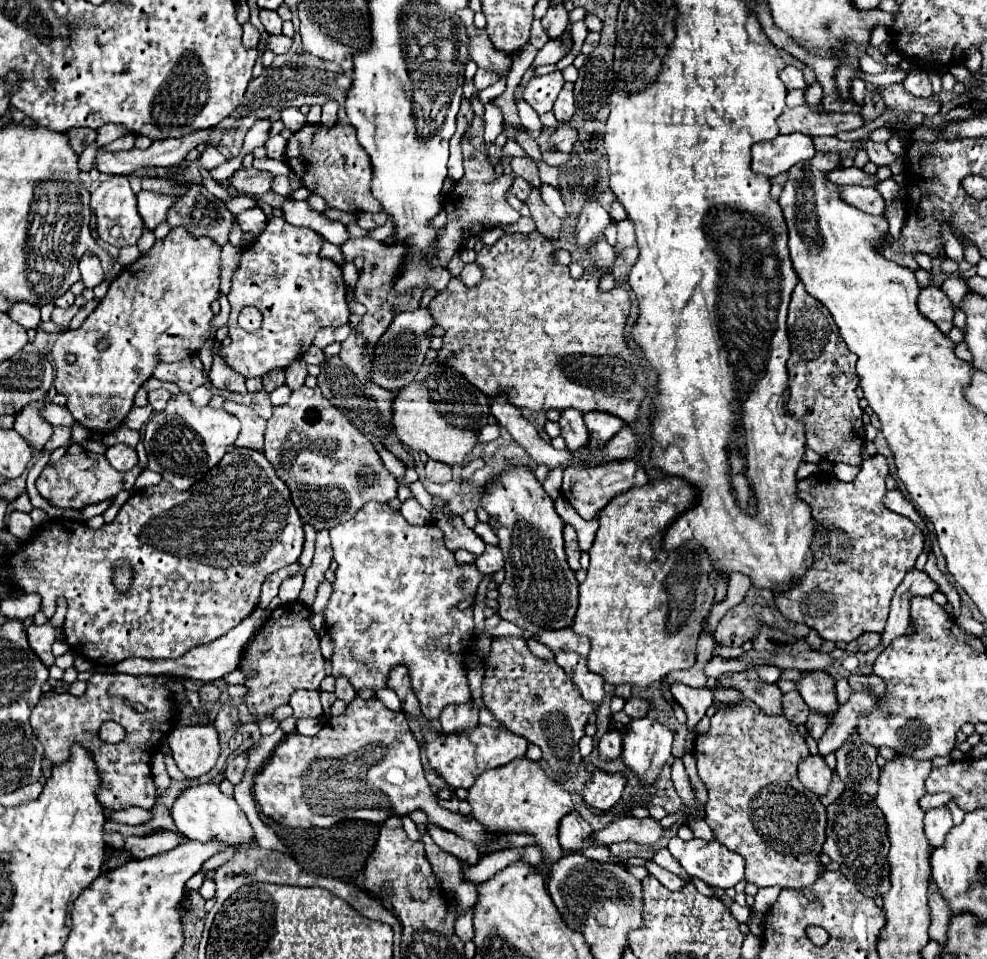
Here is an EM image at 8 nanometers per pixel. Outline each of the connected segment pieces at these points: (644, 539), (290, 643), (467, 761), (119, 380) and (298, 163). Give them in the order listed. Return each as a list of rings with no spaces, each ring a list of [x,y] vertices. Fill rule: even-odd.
[[[663,477],[649,481],[643,487],[633,487],[609,501],[601,511],[599,531],[589,549],[591,565],[587,579],[579,585],[579,609],[573,631],[591,641],[587,667],[601,675],[611,685],[651,687],[671,671],[689,669],[695,663],[695,645],[701,633],[701,623],[713,605],[715,587],[711,583],[711,563],[707,553],[697,543],[685,543],[677,551],[663,551],[661,541],[669,523],[693,503],[695,491],[679,477]]]
[[[299,601],[277,607],[245,645],[239,669],[247,677],[247,695],[243,701],[255,719],[265,719],[277,707],[287,705],[291,693],[297,689],[319,689],[325,671],[323,655],[319,651],[319,635],[311,625],[311,609]]]
[[[427,725],[423,727],[425,739],[427,739],[427,757],[431,767],[443,775],[443,779],[451,785],[451,787],[463,787],[469,789],[475,779],[495,767],[503,767],[515,759],[523,759],[527,753],[527,739],[521,735],[515,735],[511,731],[499,731],[499,729],[491,729],[485,725],[477,725],[471,731],[463,731],[457,735],[437,735],[439,725]]]
[[[173,227],[165,239],[155,241],[149,253],[127,265],[123,273],[119,273],[119,277],[111,281],[107,295],[79,329],[67,329],[59,333],[51,349],[57,367],[55,389],[67,395],[67,409],[73,413],[77,423],[95,433],[113,431],[131,411],[137,389],[153,375],[157,361],[175,363],[187,359],[195,355],[205,341],[211,339],[211,321],[215,317],[211,311],[211,303],[219,297],[219,275],[221,245],[213,243],[213,239],[209,237],[189,235],[185,227]],[[103,339],[109,345],[107,349],[99,351],[97,343]],[[69,353],[77,357],[75,363],[67,363]]]
[[[337,121],[333,127],[305,123],[299,131],[295,131],[289,137],[285,145],[285,161],[289,169],[295,173],[295,177],[299,177],[311,193],[321,195],[325,199],[327,207],[341,209],[353,215],[359,215],[363,211],[369,213],[381,211],[379,201],[371,195],[369,189],[371,181],[369,155],[357,141],[353,125],[341,121]]]

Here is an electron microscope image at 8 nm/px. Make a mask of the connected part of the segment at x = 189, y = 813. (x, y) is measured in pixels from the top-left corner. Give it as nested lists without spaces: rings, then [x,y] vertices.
[[[203,783],[203,785],[193,785],[183,789],[177,795],[175,803],[171,805],[171,817],[175,821],[177,831],[195,841],[219,839],[219,841],[227,841],[229,845],[255,841],[255,833],[249,825],[247,815],[237,807],[235,799],[223,795],[215,783]]]

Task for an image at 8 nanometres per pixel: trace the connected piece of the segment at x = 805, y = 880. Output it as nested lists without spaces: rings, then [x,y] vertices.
[[[743,699],[729,705],[727,709],[717,709],[711,717],[711,729],[695,739],[695,759],[699,779],[705,783],[709,801],[705,805],[705,821],[713,829],[717,841],[721,841],[731,851],[745,857],[745,879],[757,887],[781,887],[803,891],[813,885],[821,875],[821,847],[825,843],[827,811],[819,797],[807,791],[797,779],[797,765],[801,759],[809,757],[809,747],[799,731],[785,719],[785,715],[765,715],[755,703]]]

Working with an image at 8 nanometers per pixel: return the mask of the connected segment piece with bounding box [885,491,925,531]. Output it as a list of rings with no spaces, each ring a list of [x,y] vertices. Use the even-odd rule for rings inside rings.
[[[889,491],[889,493],[885,495],[885,507],[889,507],[891,511],[897,511],[899,515],[909,517],[913,523],[917,523],[917,527],[919,527],[921,531],[925,531],[925,525],[923,525],[919,513],[915,511],[915,507],[911,505],[911,501],[907,501],[907,497],[905,497],[901,491]]]

